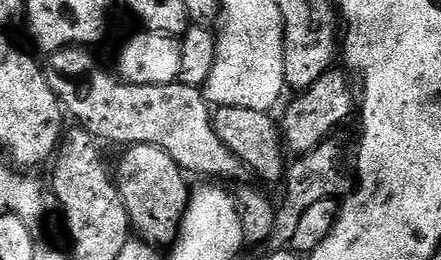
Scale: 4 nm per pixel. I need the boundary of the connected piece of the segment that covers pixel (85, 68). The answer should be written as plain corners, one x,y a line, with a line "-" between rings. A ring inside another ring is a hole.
72,48
69,50
58,50
52,54
46,55
45,58
45,73
47,76
47,83
49,88
53,88
53,92
57,96
57,100
63,104
63,109
68,115
71,114
76,118
74,120
80,127
86,129
92,137
98,140
100,143
104,142
116,142
119,148
130,148
133,146
156,146
161,148
165,152
169,152
169,156
173,156
173,160
179,165
180,170
186,172
188,175
191,174
208,174
208,179
211,180
223,180
219,178
232,178
235,182
243,182
239,184
247,184
251,177
253,177
253,171
250,166
247,166
241,160
241,156
237,156
235,153
229,149
226,144
221,140
221,136
217,136
215,131
215,124
213,121
213,110
209,105
208,101
204,97
204,91
197,86
187,86
185,83
177,81
170,82
164,86
150,86
149,84
131,84
130,82
124,82
122,78
116,76
114,73
111,74
107,70
102,70
99,67
99,62
97,59
91,55
92,51
87,48

